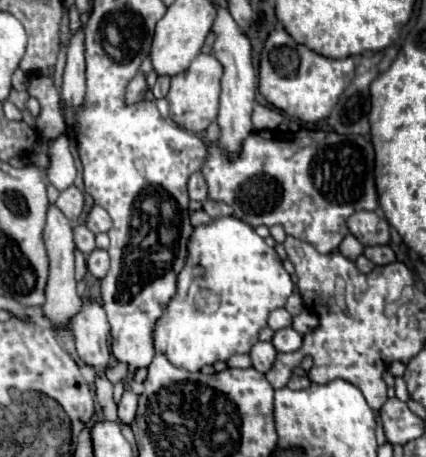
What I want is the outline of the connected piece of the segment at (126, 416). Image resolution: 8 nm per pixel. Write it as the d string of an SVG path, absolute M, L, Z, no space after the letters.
M126 390L126 394L118 404L118 422L130 426L132 420L136 418L136 406L138 406L138 396L132 390Z

